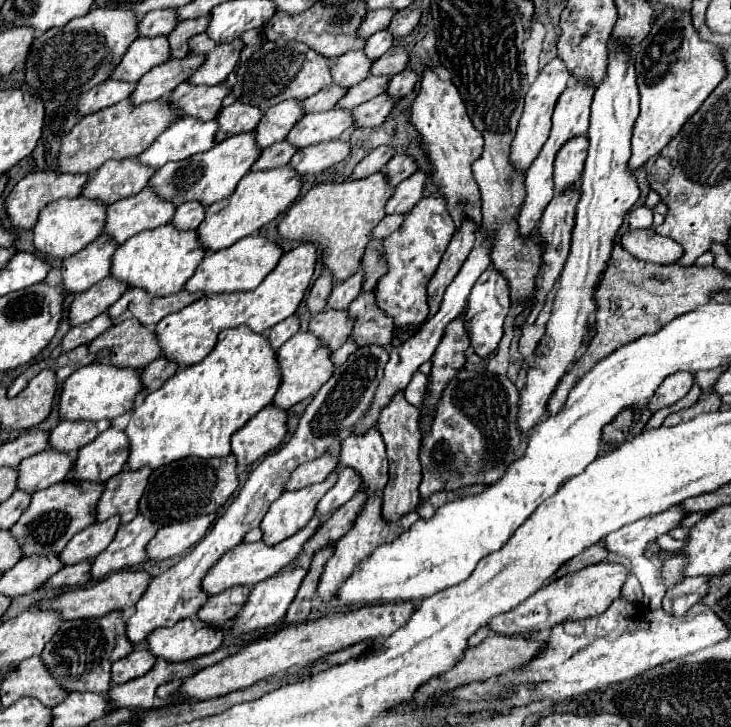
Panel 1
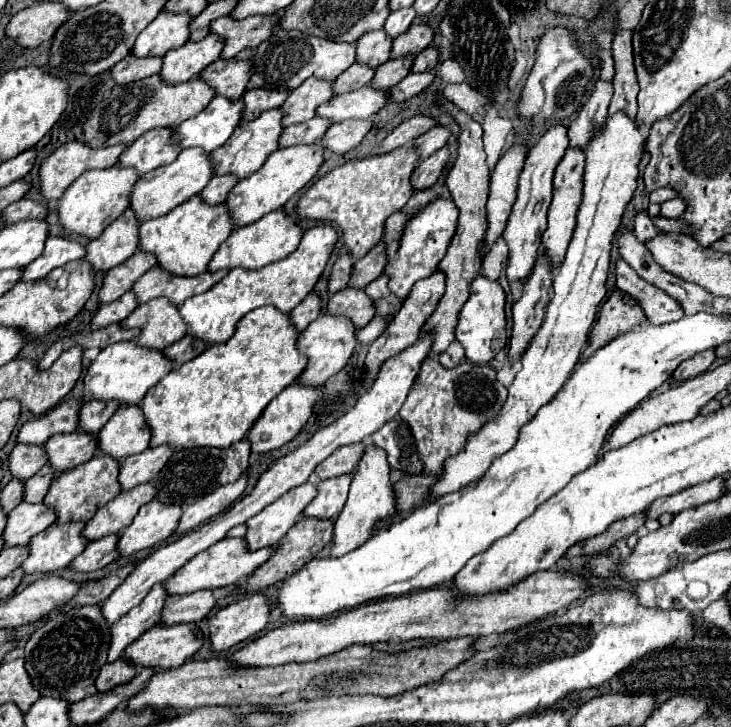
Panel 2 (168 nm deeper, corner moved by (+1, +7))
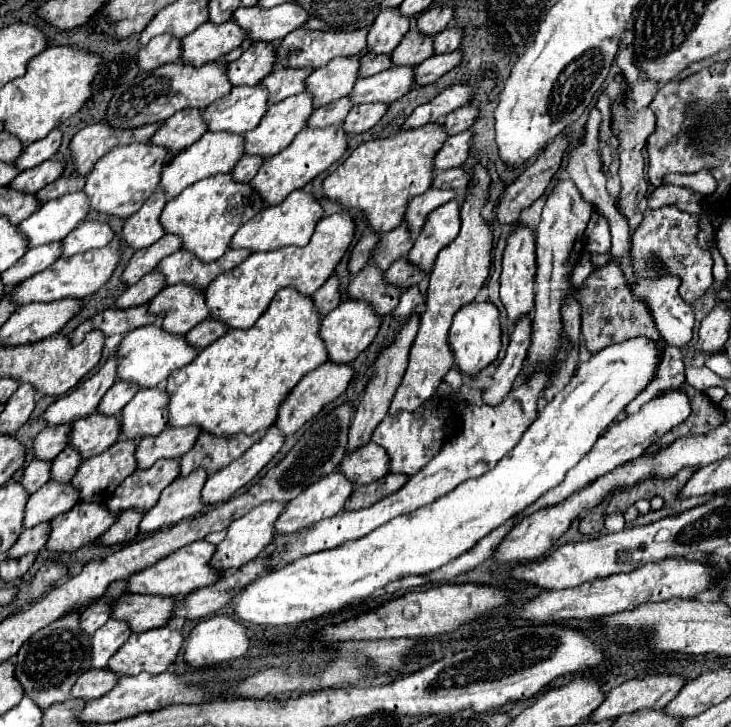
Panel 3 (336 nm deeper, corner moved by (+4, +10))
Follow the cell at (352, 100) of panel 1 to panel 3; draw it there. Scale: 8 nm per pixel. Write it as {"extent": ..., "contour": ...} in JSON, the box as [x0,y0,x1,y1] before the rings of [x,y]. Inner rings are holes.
{"extent":[392,25,434,67],"contour":[[[412,25],[410,31],[406,33],[406,37],[402,39],[402,43],[398,45],[398,49],[394,49],[392,63],[396,67],[402,67],[402,65],[414,67],[414,65],[422,63],[424,59],[428,59],[430,55],[434,55],[432,37],[426,37],[426,35],[418,33]]]}

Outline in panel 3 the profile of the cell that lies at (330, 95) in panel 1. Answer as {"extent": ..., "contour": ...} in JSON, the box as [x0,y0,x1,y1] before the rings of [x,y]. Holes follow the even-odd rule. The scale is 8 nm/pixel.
{"extent":[358,53,392,77],"contour":[[[364,53],[360,57],[360,69],[358,77],[372,77],[384,69],[390,69],[392,61],[390,55],[374,55],[374,53]]]}

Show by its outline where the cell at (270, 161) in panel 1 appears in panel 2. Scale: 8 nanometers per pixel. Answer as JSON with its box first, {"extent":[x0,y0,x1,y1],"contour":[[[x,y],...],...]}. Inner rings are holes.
{"extent":[281,116,331,146],"contour":[[[315,116],[313,120],[301,122],[301,124],[293,124],[293,126],[283,130],[283,134],[281,134],[281,146],[313,144],[313,142],[321,140],[321,136],[325,136],[329,126],[331,126],[329,120],[321,120],[319,116]]]}

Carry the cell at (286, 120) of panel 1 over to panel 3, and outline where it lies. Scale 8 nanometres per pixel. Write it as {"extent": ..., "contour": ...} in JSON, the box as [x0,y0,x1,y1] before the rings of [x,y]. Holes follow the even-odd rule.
{"extent":[306,57,358,109],"contour":[[[336,57],[326,67],[314,69],[306,79],[306,93],[312,95],[314,109],[320,109],[340,97],[346,97],[358,79],[358,59],[354,57]]]}

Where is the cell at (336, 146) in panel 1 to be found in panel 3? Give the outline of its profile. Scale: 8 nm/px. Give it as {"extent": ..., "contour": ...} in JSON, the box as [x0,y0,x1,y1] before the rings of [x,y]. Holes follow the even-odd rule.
{"extent":[342,103,388,135],"contour":[[[370,103],[370,105],[354,105],[350,109],[350,113],[346,115],[342,129],[346,131],[346,135],[360,135],[368,129],[372,129],[380,117],[384,115],[388,105],[382,103]]]}

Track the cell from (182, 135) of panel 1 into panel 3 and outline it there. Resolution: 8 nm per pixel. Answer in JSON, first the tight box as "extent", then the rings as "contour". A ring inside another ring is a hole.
{"extent":[202,87,266,133],"contour":[[[232,87],[232,91],[206,109],[202,109],[202,119],[208,131],[220,133],[244,133],[254,129],[262,115],[266,113],[266,89],[256,87]]]}

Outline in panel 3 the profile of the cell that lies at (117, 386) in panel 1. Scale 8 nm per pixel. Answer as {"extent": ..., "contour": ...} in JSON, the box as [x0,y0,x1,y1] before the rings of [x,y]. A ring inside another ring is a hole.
{"extent":[116,325,198,389],"contour":[[[144,325],[122,337],[116,349],[116,379],[136,383],[142,389],[152,389],[166,381],[170,371],[190,363],[196,355],[198,351],[184,341],[184,335],[166,333],[158,325]]]}

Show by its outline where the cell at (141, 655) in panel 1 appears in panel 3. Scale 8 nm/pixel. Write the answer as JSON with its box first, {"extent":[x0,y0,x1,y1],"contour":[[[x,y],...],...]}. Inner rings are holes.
{"extent":[72,667,118,699],"contour":[[[107,667],[103,669],[89,669],[78,677],[78,683],[74,685],[72,697],[78,699],[96,699],[108,693],[118,682],[118,675],[110,671]]]}

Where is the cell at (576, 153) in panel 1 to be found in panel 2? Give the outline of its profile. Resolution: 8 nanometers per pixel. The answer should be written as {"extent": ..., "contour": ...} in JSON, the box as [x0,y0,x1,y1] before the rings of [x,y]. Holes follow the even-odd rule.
{"extent":[543,150,585,266],"contour":[[[567,150],[563,160],[555,168],[553,178],[553,200],[547,212],[547,230],[543,234],[543,250],[551,262],[551,266],[559,266],[565,258],[565,248],[573,236],[573,228],[577,226],[577,208],[581,204],[581,176],[585,166],[585,154],[581,150]]]}

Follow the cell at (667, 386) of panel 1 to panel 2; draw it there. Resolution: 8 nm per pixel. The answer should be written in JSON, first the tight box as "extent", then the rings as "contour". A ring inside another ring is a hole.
{"extent":[673,348,715,380],"contour":[[[709,348],[709,352],[699,352],[697,356],[685,360],[679,364],[679,368],[675,370],[673,378],[675,380],[687,380],[687,378],[695,378],[703,372],[707,372],[711,368],[711,364],[715,362],[715,350]]]}

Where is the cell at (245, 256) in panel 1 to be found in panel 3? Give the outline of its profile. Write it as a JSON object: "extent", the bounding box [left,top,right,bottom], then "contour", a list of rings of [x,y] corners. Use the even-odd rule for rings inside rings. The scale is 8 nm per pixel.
{"extent":[230,191,322,253],"contour":[[[294,191],[280,205],[262,209],[254,219],[242,225],[238,233],[234,233],[230,241],[230,249],[248,249],[252,253],[258,253],[258,251],[274,251],[290,245],[304,247],[310,241],[318,219],[322,219],[322,207],[314,201],[314,197],[304,191]]]}

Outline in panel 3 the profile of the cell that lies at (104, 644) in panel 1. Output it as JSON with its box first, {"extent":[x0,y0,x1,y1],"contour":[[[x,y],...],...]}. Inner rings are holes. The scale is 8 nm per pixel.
{"extent":[16,613,92,709],"contour":[[[68,613],[34,633],[20,647],[16,655],[16,677],[22,683],[24,693],[34,699],[40,709],[48,709],[54,703],[70,699],[76,679],[92,667],[90,657],[90,635],[80,633],[80,613]]]}

